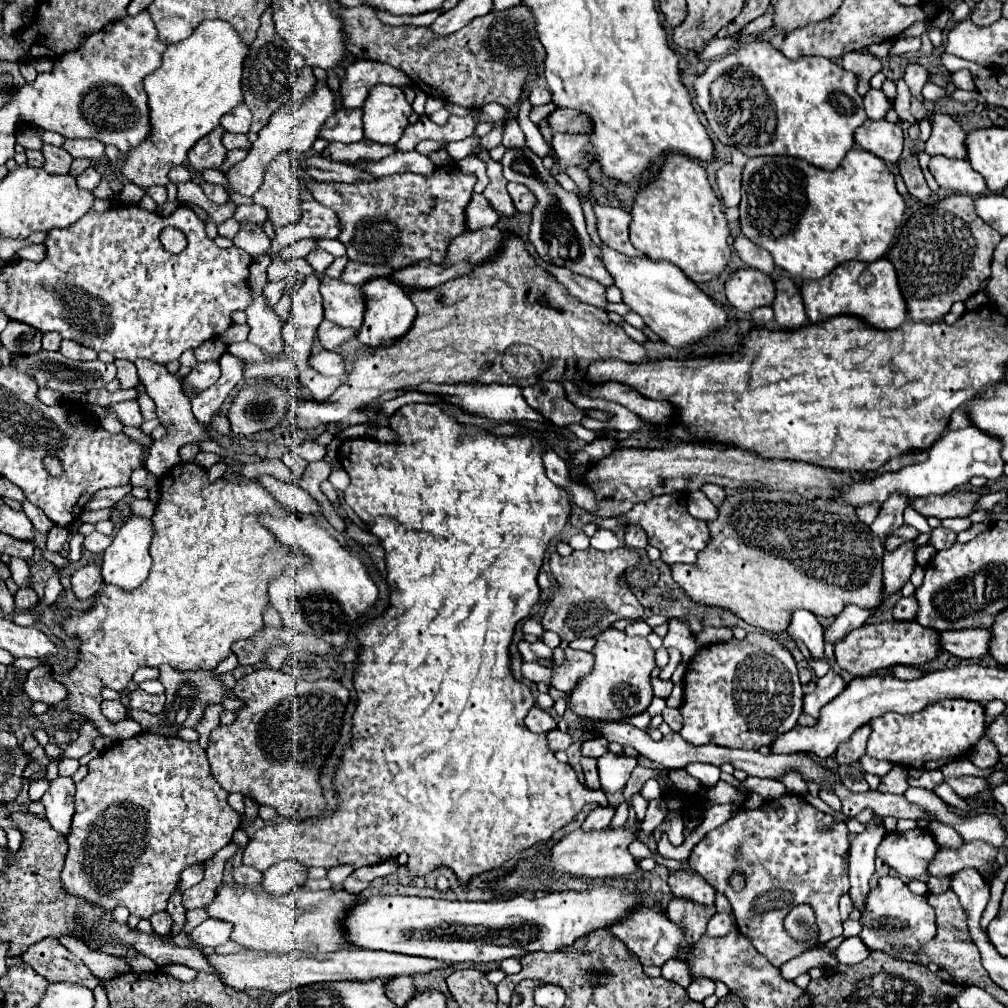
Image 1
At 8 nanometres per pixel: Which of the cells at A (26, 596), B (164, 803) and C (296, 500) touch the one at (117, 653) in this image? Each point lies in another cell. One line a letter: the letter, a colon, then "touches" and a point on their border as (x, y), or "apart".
A: apart
B: touches (128, 737)
C: touches (273, 496)

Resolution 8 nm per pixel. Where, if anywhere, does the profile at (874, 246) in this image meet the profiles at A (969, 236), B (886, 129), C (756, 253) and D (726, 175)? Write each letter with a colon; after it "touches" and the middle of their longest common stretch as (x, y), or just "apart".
A: touches (896, 238)
B: touches (873, 155)
C: touches (762, 247)
D: touches (741, 186)

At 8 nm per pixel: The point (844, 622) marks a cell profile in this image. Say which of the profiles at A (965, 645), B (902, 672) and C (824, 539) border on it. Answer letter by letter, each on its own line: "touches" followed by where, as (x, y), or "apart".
A: apart
B: apart
C: touches (855, 605)

